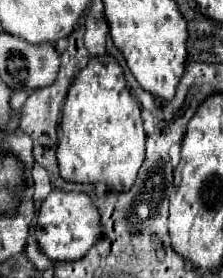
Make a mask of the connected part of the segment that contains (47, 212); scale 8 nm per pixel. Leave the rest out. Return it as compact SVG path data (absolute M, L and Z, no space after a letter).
M52 190L52 194L42 202L36 220L36 242L40 250L56 262L80 260L100 236L100 214L98 208L86 194Z

